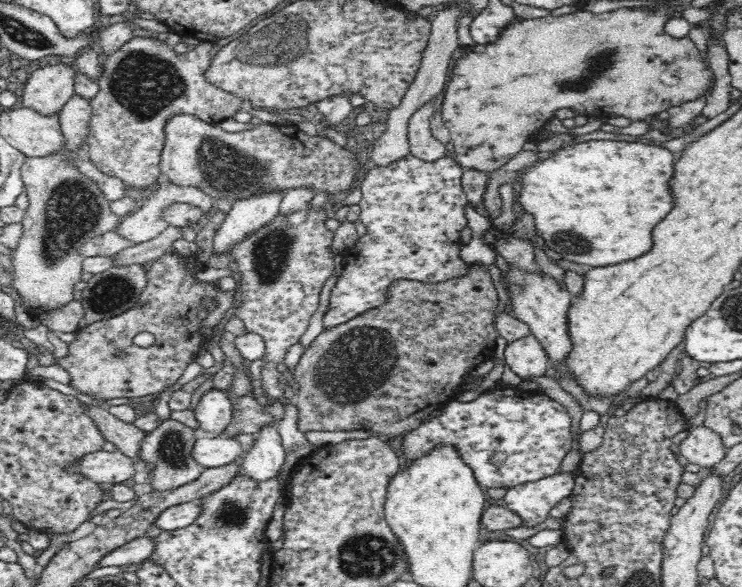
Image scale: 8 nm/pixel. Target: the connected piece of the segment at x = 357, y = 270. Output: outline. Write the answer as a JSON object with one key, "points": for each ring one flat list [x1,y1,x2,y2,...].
{"points":[[412,153,400,157,390,166,371,165,364,169,358,188,362,191,359,219,367,232,354,244,358,258,343,270,330,292,329,310,324,316,324,330,348,322,387,301,388,285,395,280,408,279,422,283,437,283,461,277,467,273,468,264,459,255,462,243,460,232,467,225,465,211,469,202,461,184,464,169,452,157,442,157,434,162,424,162]]}

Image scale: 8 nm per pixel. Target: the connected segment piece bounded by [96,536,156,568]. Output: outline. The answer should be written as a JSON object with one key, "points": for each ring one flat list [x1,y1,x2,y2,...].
{"points":[[142,536,116,548,112,553,102,558,100,563,96,563,96,568,142,563,152,556,154,548,156,548,154,539]]}

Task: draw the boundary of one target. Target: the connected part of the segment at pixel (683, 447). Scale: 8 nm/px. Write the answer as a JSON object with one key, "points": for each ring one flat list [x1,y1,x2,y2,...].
{"points":[[704,425,694,427,679,444,679,450,692,464,710,468,718,464,726,454,721,436]]}

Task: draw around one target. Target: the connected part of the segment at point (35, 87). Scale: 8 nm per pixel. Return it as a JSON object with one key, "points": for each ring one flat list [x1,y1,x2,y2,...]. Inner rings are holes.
{"points":[[67,61,43,68,31,67,28,76,22,94,24,108,32,108,43,116,56,116,75,96,76,74]]}

